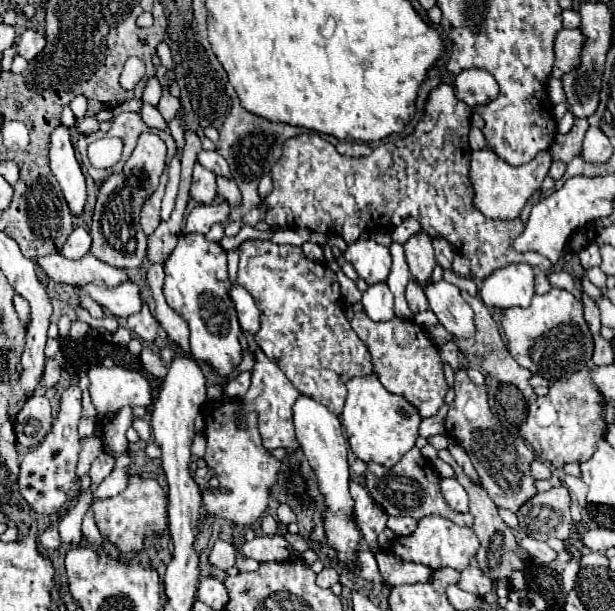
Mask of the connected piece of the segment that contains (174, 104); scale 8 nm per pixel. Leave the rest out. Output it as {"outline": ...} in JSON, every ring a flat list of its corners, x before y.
{"outline":[[168,88,162,90,162,98,160,98,160,104,158,104,158,110,160,110,160,114,164,116,164,120,166,120,168,124,170,124,170,120,176,116,176,112,180,110,178,98,170,96,170,94,168,94]]}

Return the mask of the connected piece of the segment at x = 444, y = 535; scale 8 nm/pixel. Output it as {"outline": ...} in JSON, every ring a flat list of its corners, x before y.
{"outline":[[426,516,418,522,418,528,412,536,406,538,396,538,390,546,390,552,400,556,402,560,408,562,418,562,424,564,428,568,454,568,454,570,464,570,470,562,470,558,476,554,480,542,476,538,476,534,472,532,472,528,462,528,456,526,454,522,446,520,446,518,438,518,438,516]]}

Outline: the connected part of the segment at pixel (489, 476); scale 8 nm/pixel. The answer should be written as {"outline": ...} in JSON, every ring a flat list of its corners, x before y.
{"outline":[[458,370,454,390,456,390,456,398,450,404,446,416,446,432,450,432,450,436,456,442,460,442,460,446,470,456,480,476,480,486,492,498,496,508,518,512,524,502,528,502,532,496,538,494,536,480,530,474,530,464,536,458,532,448,520,436,514,436,510,430,506,430,500,424,500,420,490,412,486,384,478,386,468,378,464,370]]}

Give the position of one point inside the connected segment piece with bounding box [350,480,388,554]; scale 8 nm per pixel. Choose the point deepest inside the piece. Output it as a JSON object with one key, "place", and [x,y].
{"place":[371,519]}

